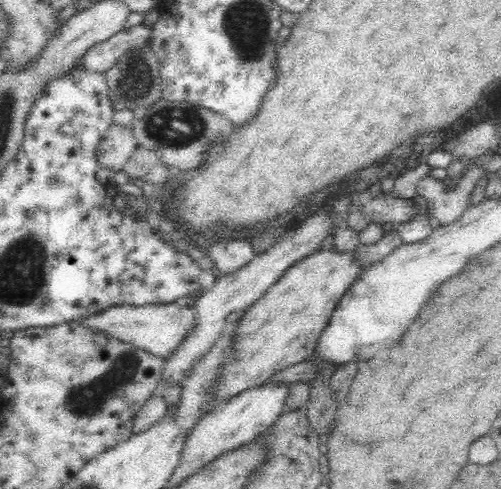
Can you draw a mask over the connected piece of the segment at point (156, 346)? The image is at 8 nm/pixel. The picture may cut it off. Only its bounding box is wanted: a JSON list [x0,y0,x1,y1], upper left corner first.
[81,302,198,359]

